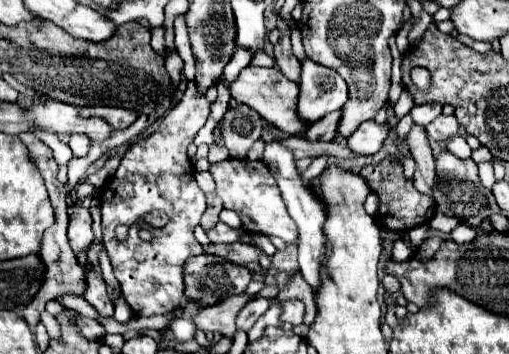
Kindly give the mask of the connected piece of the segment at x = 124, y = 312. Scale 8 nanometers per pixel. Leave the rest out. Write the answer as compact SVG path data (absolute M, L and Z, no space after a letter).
M114 288L112 294L114 294L114 306L116 306L114 318L116 318L118 322L126 322L126 320L130 320L130 318L132 318L132 312L130 312L130 306L126 304L124 296L120 294L120 288Z

